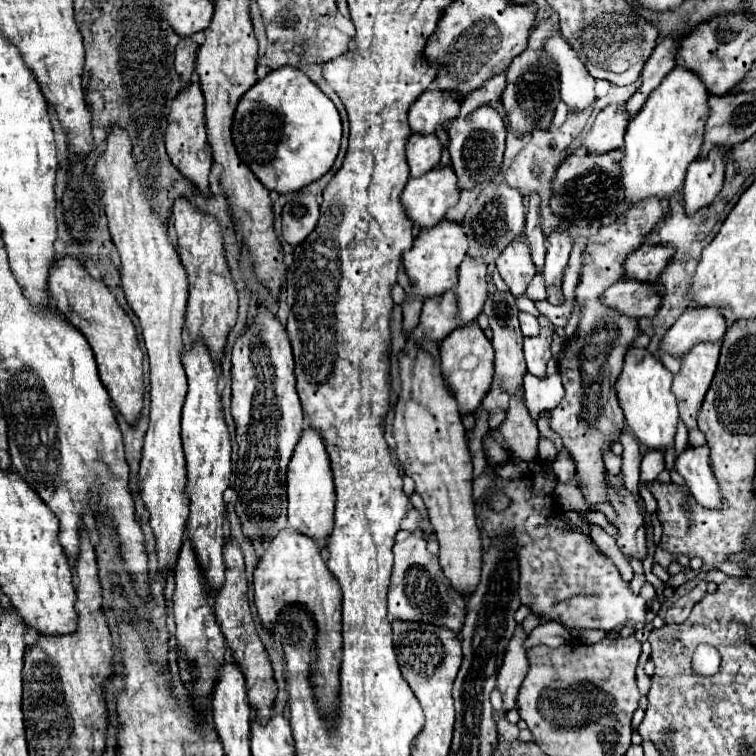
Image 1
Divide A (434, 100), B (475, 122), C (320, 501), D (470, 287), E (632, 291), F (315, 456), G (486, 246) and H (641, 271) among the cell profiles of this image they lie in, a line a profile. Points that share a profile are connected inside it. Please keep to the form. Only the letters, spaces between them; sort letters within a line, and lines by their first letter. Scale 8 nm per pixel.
A
B
C F
D
E
G
H

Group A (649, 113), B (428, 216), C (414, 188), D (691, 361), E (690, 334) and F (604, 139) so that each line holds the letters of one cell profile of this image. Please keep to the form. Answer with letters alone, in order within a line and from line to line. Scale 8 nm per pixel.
A
B C
D
E
F

